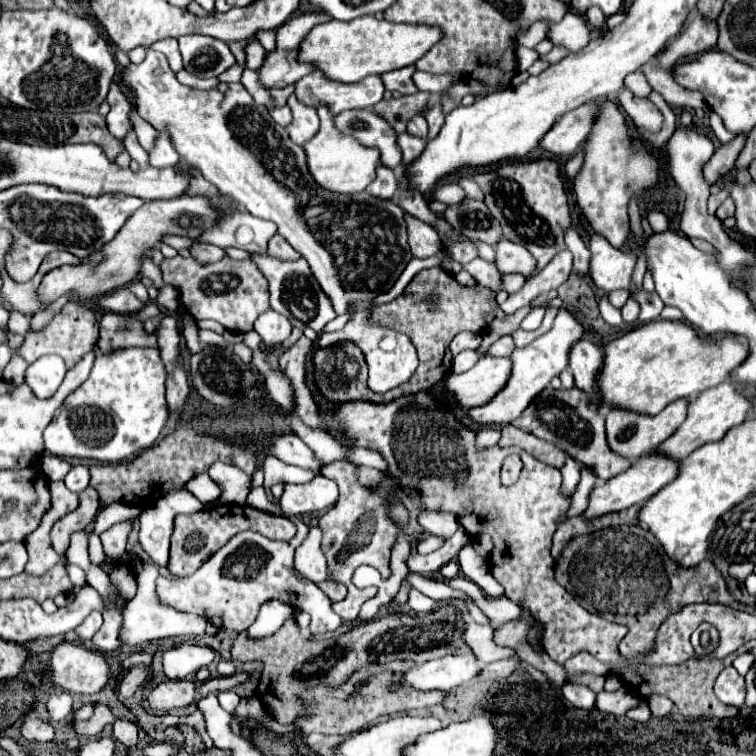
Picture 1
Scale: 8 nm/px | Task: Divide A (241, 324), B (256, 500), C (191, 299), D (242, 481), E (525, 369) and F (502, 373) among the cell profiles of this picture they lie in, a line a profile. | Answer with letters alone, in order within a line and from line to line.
A C
B
D
E
F

